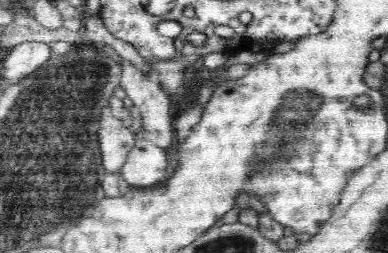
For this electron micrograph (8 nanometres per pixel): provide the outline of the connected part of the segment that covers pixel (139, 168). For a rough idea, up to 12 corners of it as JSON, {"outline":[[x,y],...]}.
{"outline":[[140,137],[119,173],[131,187],[164,182],[170,150]]}

